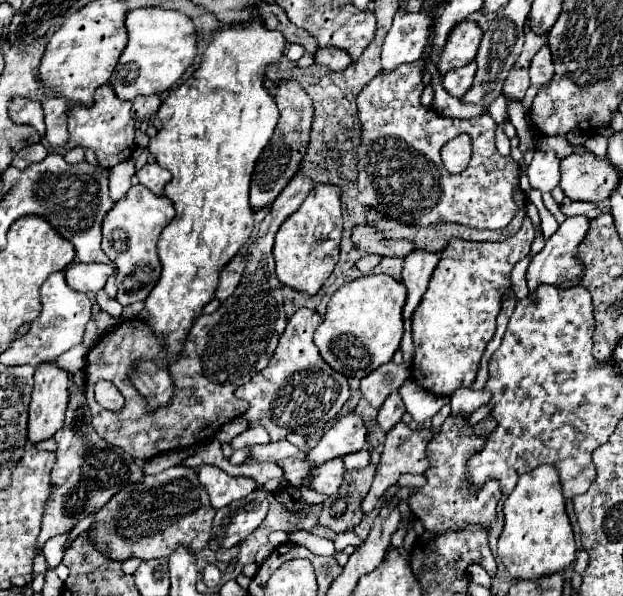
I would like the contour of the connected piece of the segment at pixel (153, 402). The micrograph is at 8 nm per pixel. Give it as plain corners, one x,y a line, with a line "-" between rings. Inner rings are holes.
252,21
252,25
222,27
212,35
200,69
184,85
174,89
156,113
156,117
162,121
162,129
156,133
156,137
150,139
148,149
154,153
156,161
172,173
172,181
166,185
164,195
174,203
176,217
158,239
162,275
156,287
146,297
144,311
140,313
140,319
144,319
154,335
160,337
166,355
160,363
138,361
128,371
132,385
146,399
146,411
156,411
172,401
174,383
168,373
168,365
176,361
176,357
184,349
184,341
188,337
188,331
192,329
194,319
214,299
220,269
230,263
230,259
240,251
240,247
248,241
254,229
254,211
248,201
250,177
258,155
270,141
278,123
278,107
268,89
262,85
262,79
264,69
272,65
276,57
282,57
284,51
286,41
280,37
280,33
268,31
264,29
264,25
256,25
256,21

